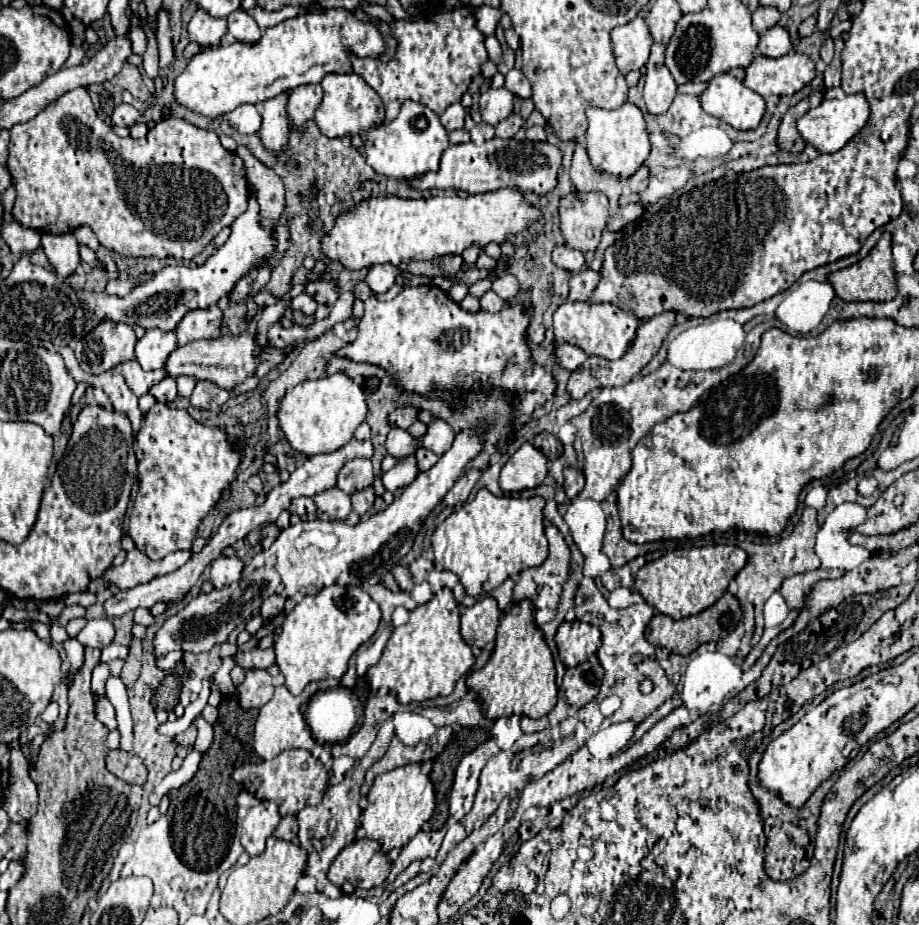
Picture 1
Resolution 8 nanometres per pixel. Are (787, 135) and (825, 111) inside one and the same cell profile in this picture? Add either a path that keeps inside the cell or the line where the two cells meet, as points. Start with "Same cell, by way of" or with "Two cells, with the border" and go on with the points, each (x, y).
Two cells, with the border (807, 144), (799, 133), (797, 121), (808, 110), (815, 108), (825, 99)

